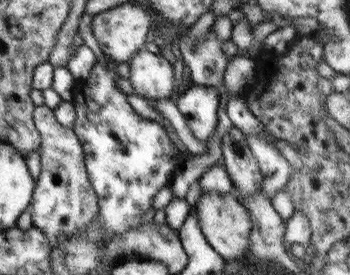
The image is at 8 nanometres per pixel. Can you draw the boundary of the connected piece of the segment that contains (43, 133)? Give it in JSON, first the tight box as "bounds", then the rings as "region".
{"bounds":[32,104,99,250],"region":[[[45,104],[37,105],[33,111],[33,121],[41,137],[41,175],[32,196],[32,226],[45,233],[51,250],[61,235],[78,237],[99,218],[97,197],[89,182],[79,137],[71,128],[57,122],[53,112],[54,110]]]}

